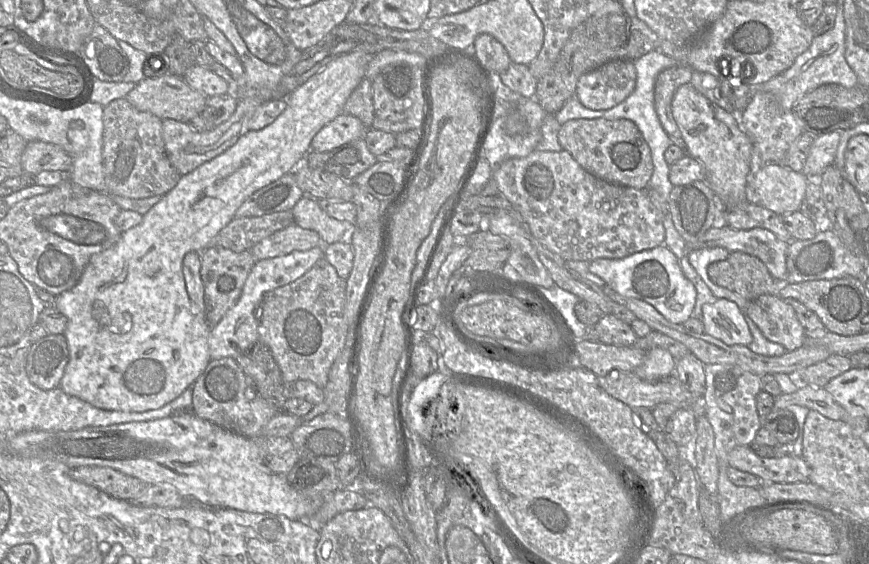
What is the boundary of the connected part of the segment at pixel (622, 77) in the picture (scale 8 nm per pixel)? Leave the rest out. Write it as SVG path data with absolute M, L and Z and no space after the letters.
M615 60L582 75L575 96L592 110L607 110L623 102L635 89L634 61Z

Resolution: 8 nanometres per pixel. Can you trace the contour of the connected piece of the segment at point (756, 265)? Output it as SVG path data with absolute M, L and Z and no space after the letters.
M740 251L730 252L725 260L708 267L711 280L747 301L761 295L778 295L788 281L774 278L765 264L755 256Z

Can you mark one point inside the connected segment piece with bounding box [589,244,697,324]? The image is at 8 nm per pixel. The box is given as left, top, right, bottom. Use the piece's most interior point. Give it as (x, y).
(654, 276)

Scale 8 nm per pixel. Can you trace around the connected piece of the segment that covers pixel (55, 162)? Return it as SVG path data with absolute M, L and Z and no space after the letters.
M43 141L28 142L22 155L24 173L37 176L42 171L67 173L72 168L72 158L60 146Z

